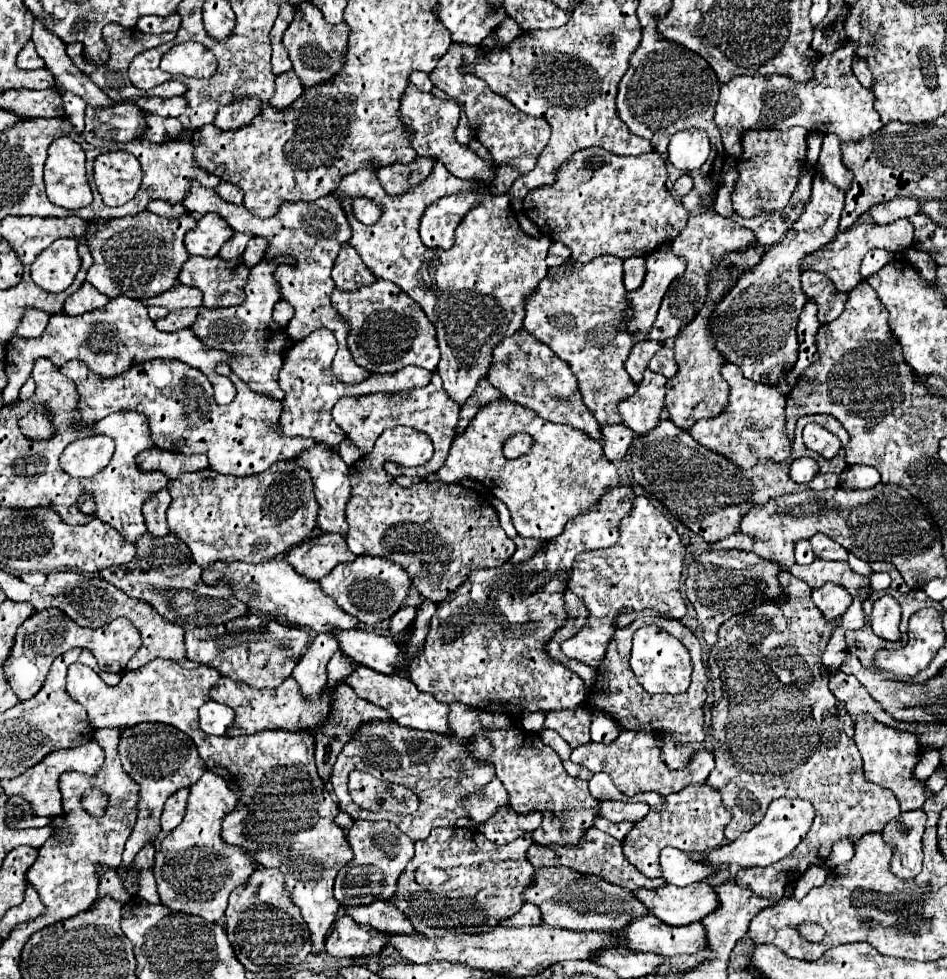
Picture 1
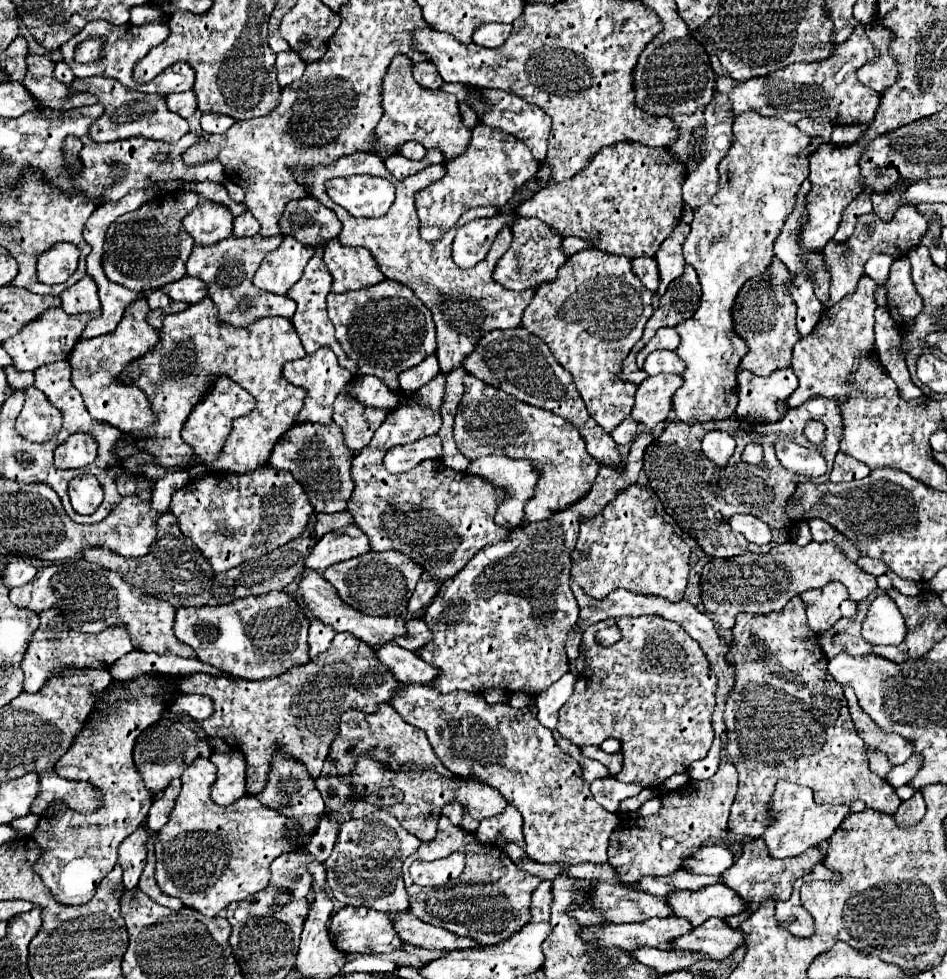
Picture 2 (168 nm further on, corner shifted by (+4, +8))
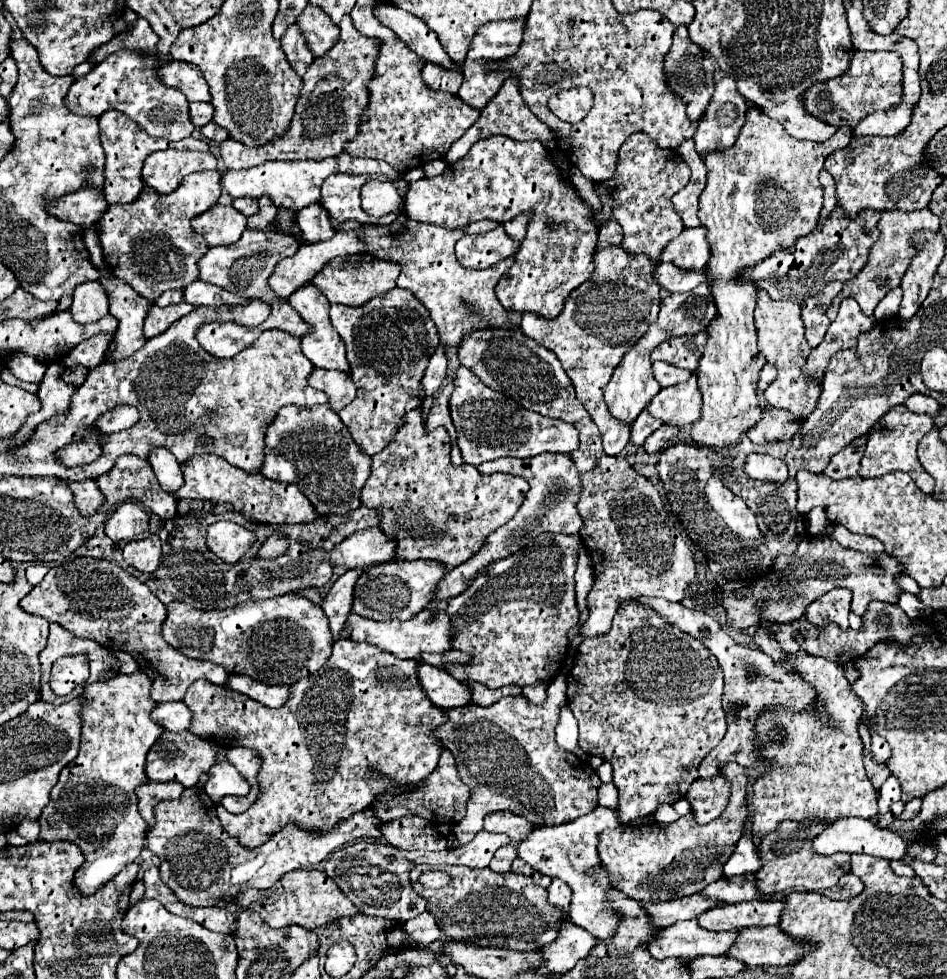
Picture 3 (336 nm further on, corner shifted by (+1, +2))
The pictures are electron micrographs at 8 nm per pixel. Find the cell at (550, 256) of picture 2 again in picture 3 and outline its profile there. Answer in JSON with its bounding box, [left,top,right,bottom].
[405,136,597,318]

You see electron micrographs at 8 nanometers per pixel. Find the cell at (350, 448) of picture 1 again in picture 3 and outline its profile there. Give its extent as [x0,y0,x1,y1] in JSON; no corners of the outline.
[331,288,439,456]

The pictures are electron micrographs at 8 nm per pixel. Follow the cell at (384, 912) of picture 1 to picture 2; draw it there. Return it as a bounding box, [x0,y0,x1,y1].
[392,912,480,952]

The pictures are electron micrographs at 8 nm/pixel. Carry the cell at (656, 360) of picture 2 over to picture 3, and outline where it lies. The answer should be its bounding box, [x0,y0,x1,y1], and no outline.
[653,362,691,388]

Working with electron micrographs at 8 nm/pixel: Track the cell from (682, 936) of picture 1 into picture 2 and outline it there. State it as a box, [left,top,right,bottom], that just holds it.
[672,918,744,960]

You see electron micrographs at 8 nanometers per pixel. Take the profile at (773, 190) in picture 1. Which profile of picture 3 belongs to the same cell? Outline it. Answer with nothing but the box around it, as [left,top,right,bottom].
[691,108,851,448]

